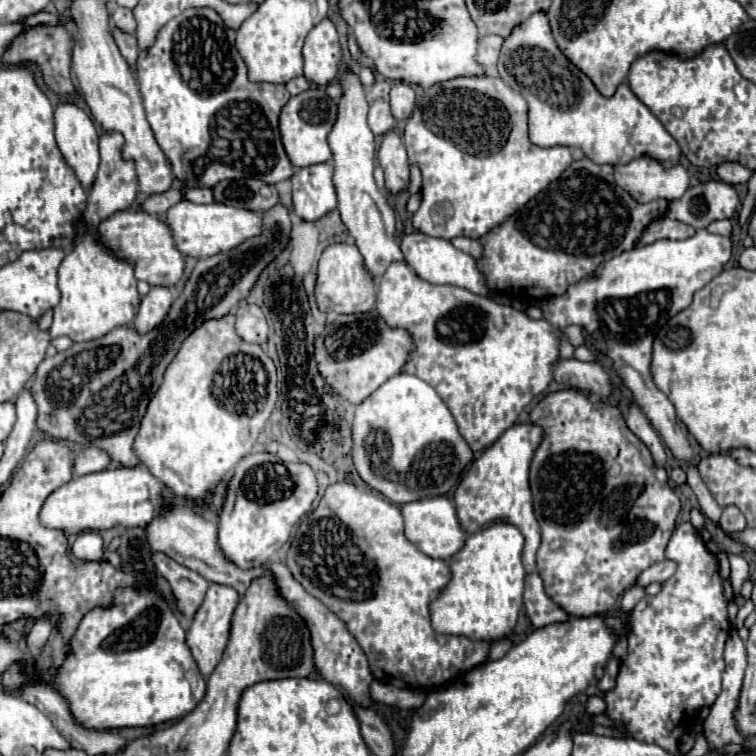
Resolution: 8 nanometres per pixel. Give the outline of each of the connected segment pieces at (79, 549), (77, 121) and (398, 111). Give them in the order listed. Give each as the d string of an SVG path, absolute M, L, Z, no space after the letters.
M86 530L86 532L80 532L76 542L72 544L72 554L82 562L88 562L88 560L100 562L102 554L104 554L102 546L104 546L104 540L102 540L100 532Z
M58 102L54 108L54 126L56 126L56 144L64 160L74 168L80 184L88 190L96 178L98 170L98 132L92 118L74 102Z
M394 82L392 92L390 92L390 106L392 106L394 118L406 120L414 110L414 102L416 102L414 90L404 82Z

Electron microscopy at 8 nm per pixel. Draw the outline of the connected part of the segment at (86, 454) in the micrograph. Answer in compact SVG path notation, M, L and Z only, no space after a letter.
M86 448L82 450L74 460L74 476L86 476L100 470L106 470L110 466L108 452L100 448Z

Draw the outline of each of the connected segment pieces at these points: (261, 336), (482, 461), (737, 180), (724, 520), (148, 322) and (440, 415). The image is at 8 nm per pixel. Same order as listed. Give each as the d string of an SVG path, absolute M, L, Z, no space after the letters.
M242 304L236 312L236 332L244 342L264 346L268 342L268 324L256 304Z
M524 422L510 426L492 446L488 446L480 454L480 458L476 458L470 464L468 472L464 474L454 492L456 514L460 516L460 524L464 524L464 530L468 534L478 532L482 526L502 520L510 520L510 524L516 524L516 528L520 528L520 532L526 538L522 560L528 574L536 572L536 550L540 546L540 526L536 522L532 508L528 474L530 474L530 462L542 438L544 438L544 428L538 424Z
M722 162L722 164L718 166L718 176L720 176L724 182L736 186L736 184L746 184L748 178L752 176L752 170L750 170L750 168L744 168L744 166L738 164L738 162Z
M726 506L724 512L722 512L722 516L720 516L720 522L718 524L720 524L720 528L724 532L730 532L730 534L742 532L746 528L746 520L744 520L742 512L736 506Z
M160 286L150 288L150 292L140 302L140 308L134 320L134 328L140 334L154 330L158 324L166 320L172 304L174 304L174 294L170 288L160 288Z
M408 372L392 376L376 392L372 392L362 404L358 404L352 426L352 438L354 438L352 458L360 478L370 488L382 492L394 504L406 504L428 496L448 494L458 484L464 468L472 460L472 450L466 444L466 440L460 436L454 416L450 414L444 400L428 382Z

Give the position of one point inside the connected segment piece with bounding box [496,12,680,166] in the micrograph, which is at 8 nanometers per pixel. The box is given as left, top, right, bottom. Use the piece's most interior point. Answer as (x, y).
(564, 109)

